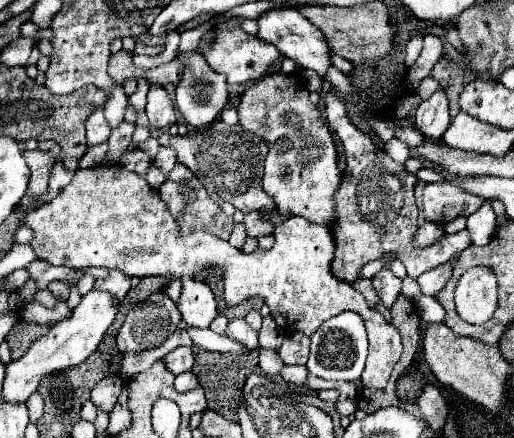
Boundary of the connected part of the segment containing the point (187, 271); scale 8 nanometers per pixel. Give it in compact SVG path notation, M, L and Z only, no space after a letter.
M38 148L26 150L24 158L32 176L26 194L18 204L18 212L24 216L22 226L28 226L34 232L30 246L36 252L36 258L50 262L52 266L116 268L128 276L140 278L182 278L192 276L206 266L224 268L224 302L228 308L238 306L246 298L260 296L268 302L270 310L276 310L274 320L278 328L284 332L304 332L308 336L312 336L324 320L344 310L352 310L362 316L370 342L366 368L360 380L366 388L384 388L384 384L388 384L390 372L402 354L400 334L380 312L366 304L360 292L348 282L332 276L330 262L334 256L334 240L326 226L308 222L302 216L288 218L274 230L276 242L272 250L244 254L206 232L200 232L200 236L182 236L176 220L160 200L158 190L152 188L144 176L130 172L120 164L100 164L78 170L72 182L60 190L56 198L38 204L40 196L48 190L54 158L50 152Z

